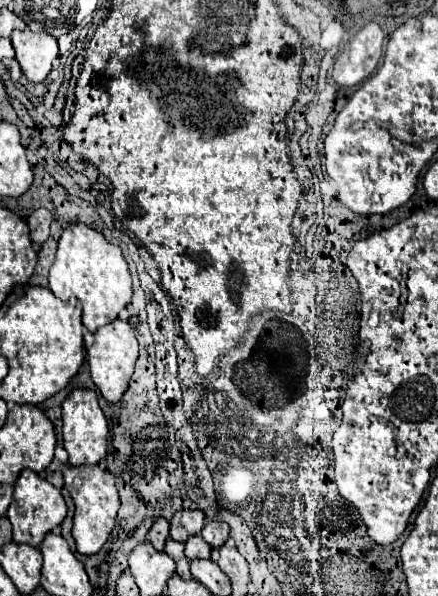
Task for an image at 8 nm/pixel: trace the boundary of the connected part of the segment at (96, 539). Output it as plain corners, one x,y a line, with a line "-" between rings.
65,463
61,471
65,477
65,487
75,501
73,539
77,543
77,551
81,555
93,555
105,545
105,541
115,525
115,515
119,509
119,493
115,487
115,477
107,469
101,469
99,465
73,467
73,465

